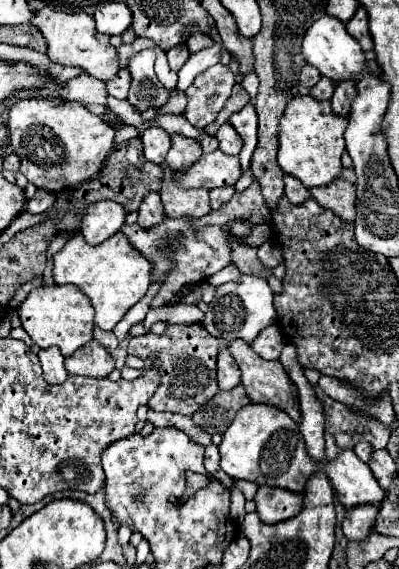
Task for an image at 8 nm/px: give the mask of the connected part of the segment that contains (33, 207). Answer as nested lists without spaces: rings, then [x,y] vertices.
[[[37,189],[33,199],[27,201],[27,211],[29,213],[43,213],[55,203],[55,193],[43,193],[43,189]]]

